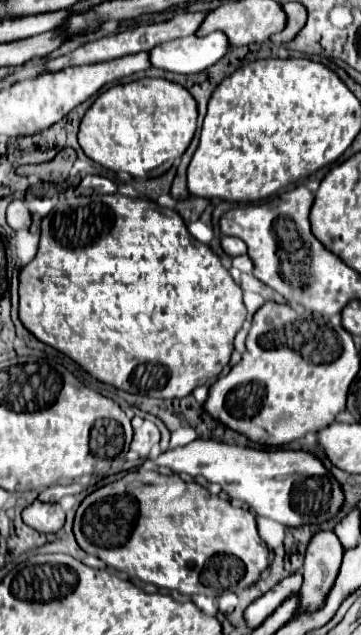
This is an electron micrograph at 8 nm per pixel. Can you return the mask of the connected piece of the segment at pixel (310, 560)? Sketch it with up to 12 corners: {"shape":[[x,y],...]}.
{"shape":[[316,531],[304,565],[302,609],[322,605],[342,563],[334,531]]}

